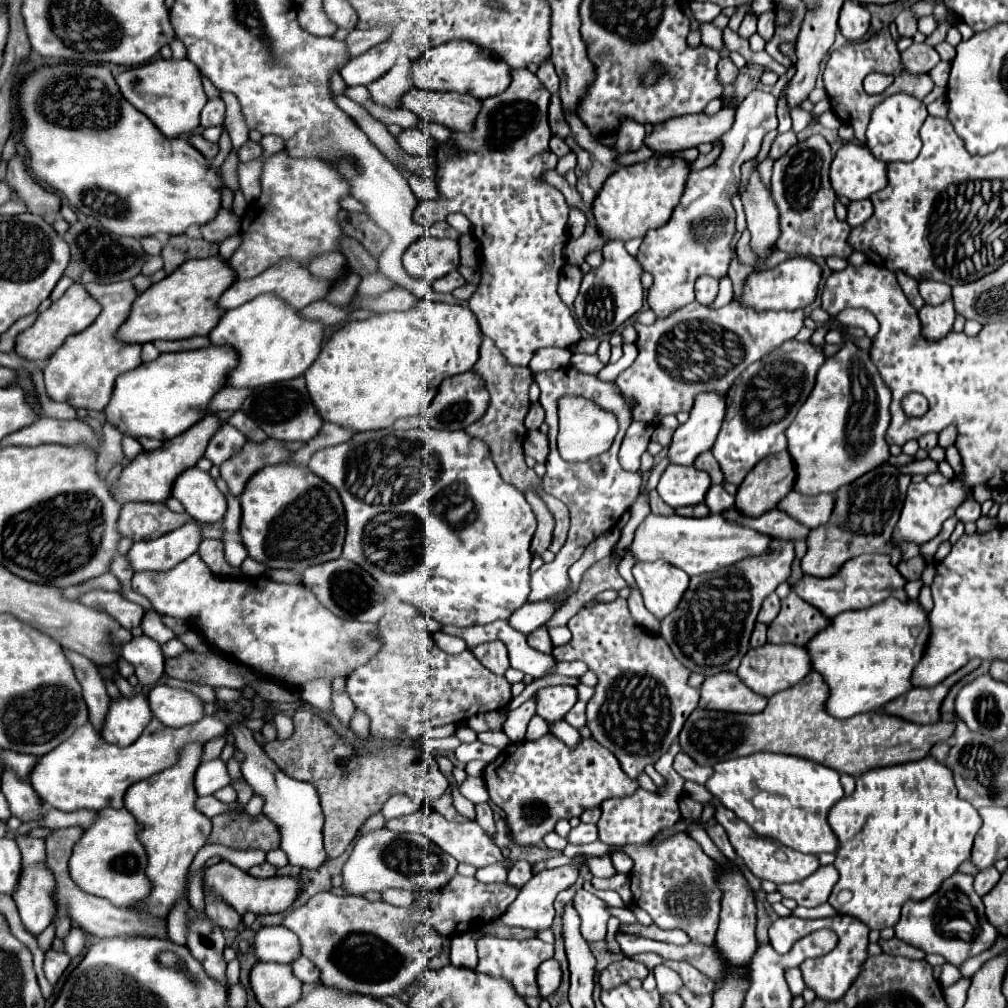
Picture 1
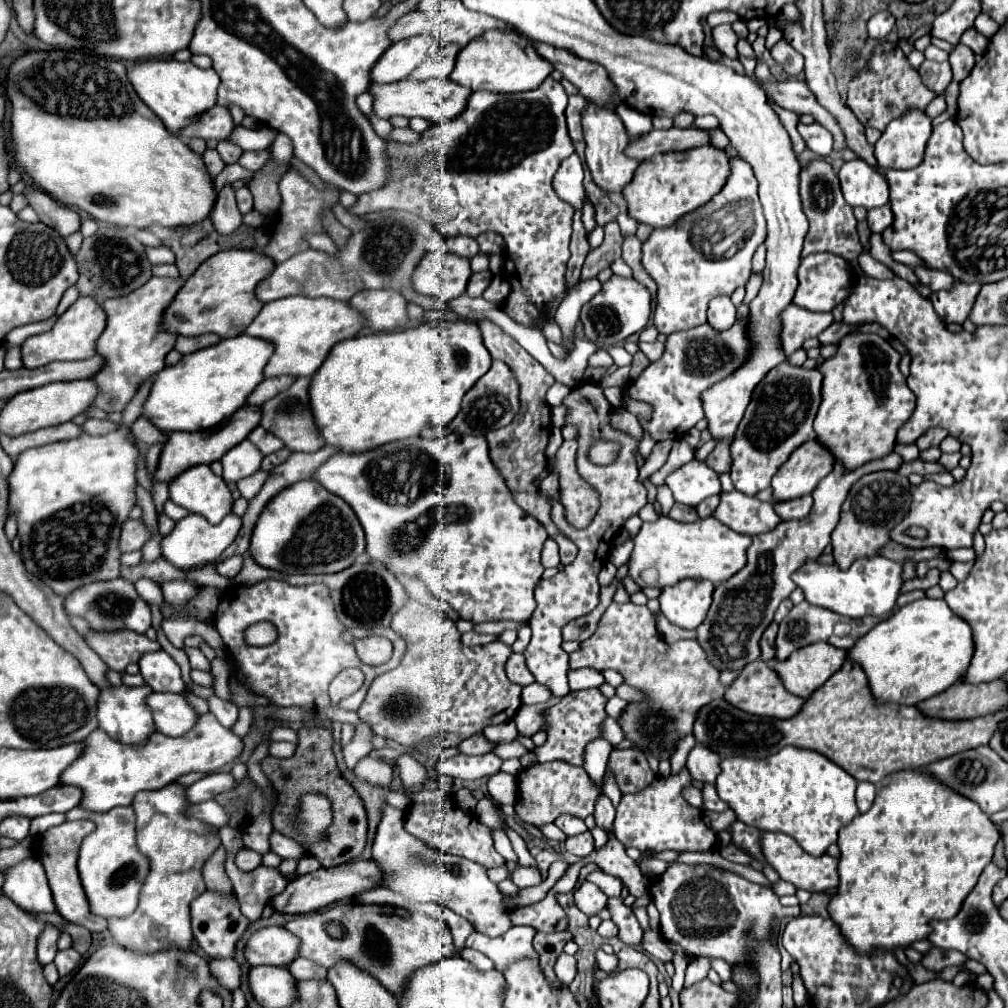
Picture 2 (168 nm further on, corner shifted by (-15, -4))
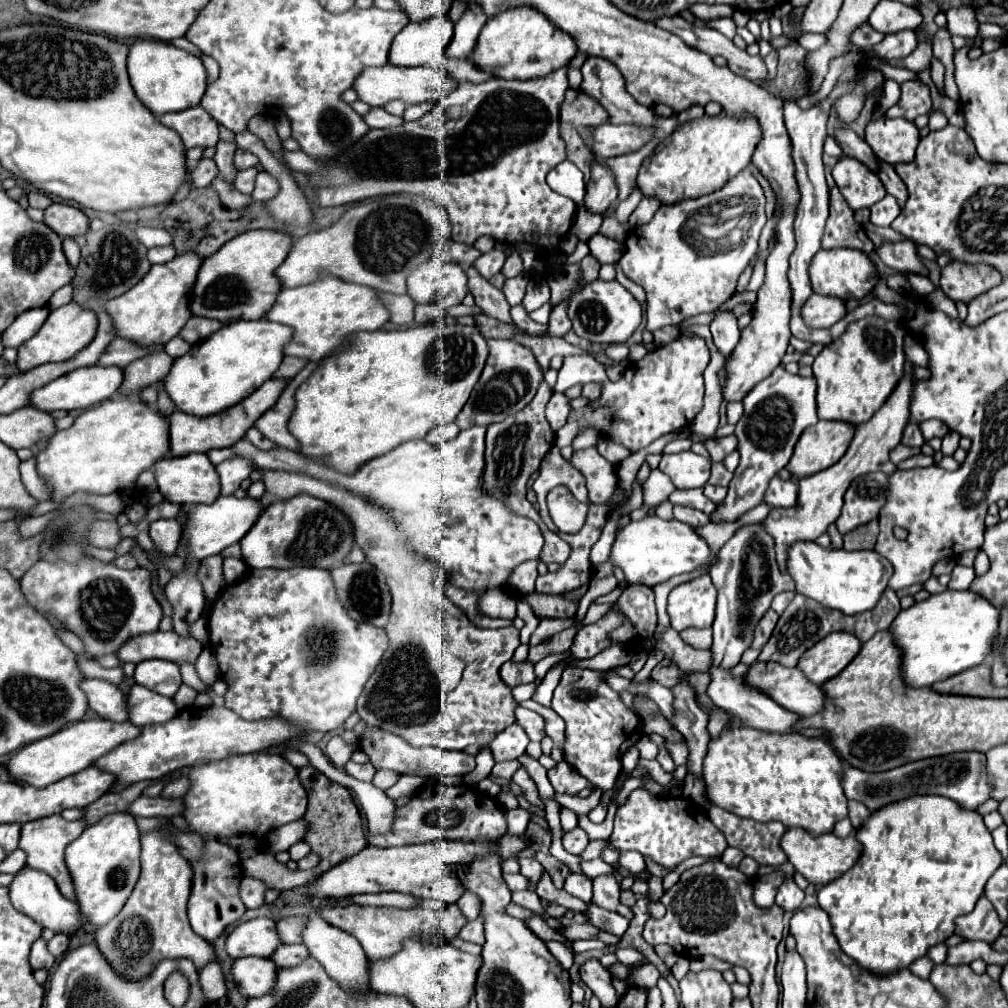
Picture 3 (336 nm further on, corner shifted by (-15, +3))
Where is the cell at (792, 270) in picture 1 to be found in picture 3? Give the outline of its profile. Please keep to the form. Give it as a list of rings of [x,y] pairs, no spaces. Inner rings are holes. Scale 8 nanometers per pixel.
[[[837,248],[837,250],[819,250],[811,262],[809,268],[809,276],[811,276],[811,284],[813,290],[817,294],[825,294],[825,296],[837,296],[841,300],[861,300],[863,296],[867,296],[875,284],[879,282],[879,272],[875,268],[875,264],[869,260],[869,256],[865,252],[859,250],[851,250],[851,248]]]

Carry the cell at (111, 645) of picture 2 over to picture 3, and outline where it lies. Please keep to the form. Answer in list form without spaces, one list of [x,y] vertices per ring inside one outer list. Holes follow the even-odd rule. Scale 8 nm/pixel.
[[[153,632],[131,638],[117,652],[121,662],[139,664],[143,660],[169,660],[175,664],[185,664],[185,650],[191,658],[197,658],[203,644],[191,636],[179,636],[175,632]]]

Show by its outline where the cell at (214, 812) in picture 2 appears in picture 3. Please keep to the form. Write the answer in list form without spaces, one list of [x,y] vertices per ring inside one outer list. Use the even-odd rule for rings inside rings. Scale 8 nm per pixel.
[[[139,794],[127,808],[127,814],[133,818],[141,816],[167,816],[173,818],[175,814],[183,812],[183,802],[181,800],[165,800],[165,798],[151,798],[145,794]]]

